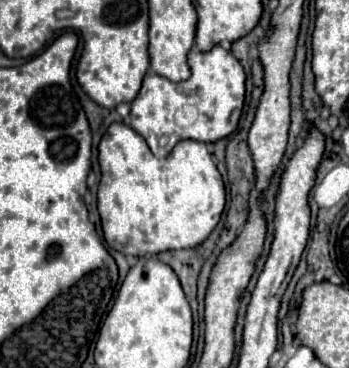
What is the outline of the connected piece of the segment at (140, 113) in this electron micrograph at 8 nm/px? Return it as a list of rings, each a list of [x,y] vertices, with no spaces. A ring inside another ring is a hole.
[[[216,44],[208,52],[192,48],[188,52],[190,78],[184,82],[170,82],[154,72],[148,72],[142,80],[138,96],[132,100],[130,126],[148,142],[150,150],[164,158],[180,140],[192,138],[198,142],[216,142],[232,134],[238,126],[244,106],[244,70],[232,52]],[[166,136],[166,144],[160,146],[160,138]]]

